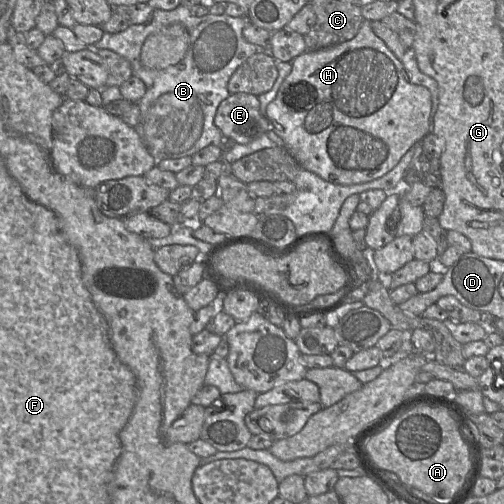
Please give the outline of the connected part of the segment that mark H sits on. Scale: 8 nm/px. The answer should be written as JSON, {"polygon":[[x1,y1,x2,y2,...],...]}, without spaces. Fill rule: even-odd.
{"polygon":[[364,19,353,39,330,48,304,52,291,64,291,73,282,83,275,99,266,108,269,129,283,139,284,148,294,157,300,167,317,174,324,180,340,185,355,185,376,180,391,171,411,147,420,143,427,134,431,133,432,100,430,91,424,86,410,81,401,61,395,57,383,40,374,34,371,21]]}

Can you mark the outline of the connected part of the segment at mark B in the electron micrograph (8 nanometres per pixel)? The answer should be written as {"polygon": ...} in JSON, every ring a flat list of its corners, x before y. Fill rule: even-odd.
{"polygon":[[180,4,173,10,154,9,145,23,129,25,122,32,104,32,102,38,93,46,93,49,112,50,127,59,131,64,132,75,145,83,147,90,137,103,140,120,135,128,157,167,157,163,163,159,192,157,208,145,222,148,221,160,226,165,256,151,277,146,266,133,250,143,233,144,236,142,226,141,214,123,218,106,230,95,230,77,250,56,262,51,244,38,242,32,248,24,251,23,245,16,207,14,197,17,191,14,191,8],[176,23,183,25,189,34,189,46,184,58,166,69,144,67,140,62,140,53,147,37]]}

